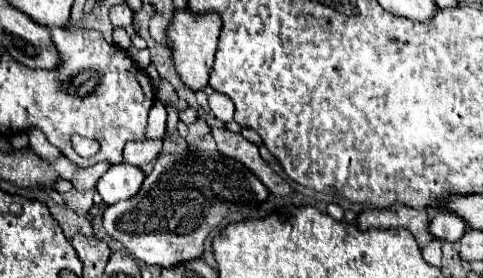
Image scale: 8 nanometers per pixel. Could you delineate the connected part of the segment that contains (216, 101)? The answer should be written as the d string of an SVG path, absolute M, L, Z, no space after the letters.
M211 94L209 96L209 108L213 112L215 118L219 118L221 122L231 122L233 120L233 112L235 112L235 106L231 102L229 96L225 94Z

